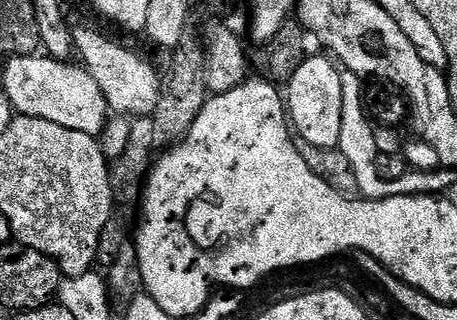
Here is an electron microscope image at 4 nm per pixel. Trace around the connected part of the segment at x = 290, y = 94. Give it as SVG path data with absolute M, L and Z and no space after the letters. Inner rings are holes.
M319 55L312 59L311 56L304 58L297 73L293 73L291 80L285 84L285 106L290 126L298 138L321 149L335 149L341 141L343 86L340 68L330 58L327 59L322 59Z

